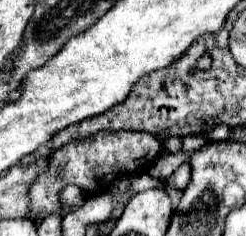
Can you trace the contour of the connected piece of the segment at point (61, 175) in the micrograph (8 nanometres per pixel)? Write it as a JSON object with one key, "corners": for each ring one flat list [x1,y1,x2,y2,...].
{"corners":[[101,130,87,138,75,138,49,156,49,170,41,174,37,182,31,184,31,212,35,216,45,218,47,214,59,210,57,194,67,184,77,184,85,190,85,194,93,194,95,190,91,190,91,182,111,184,123,172,135,172,135,170,147,168,159,156,161,148,163,148,161,142,149,132]]}

